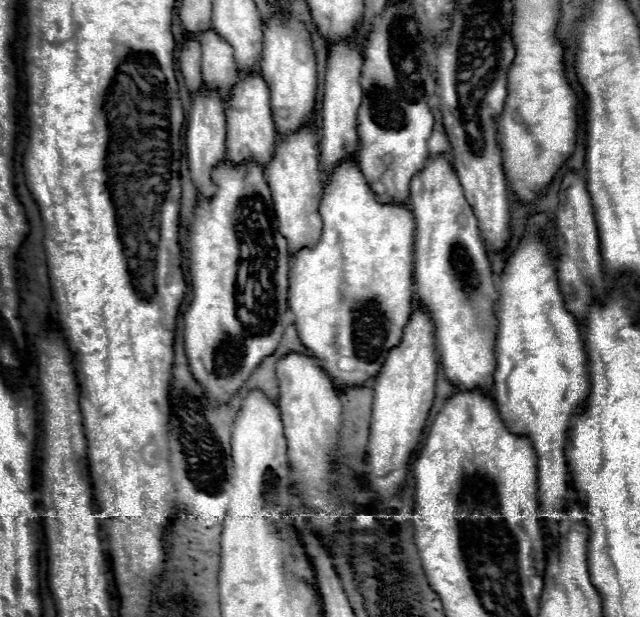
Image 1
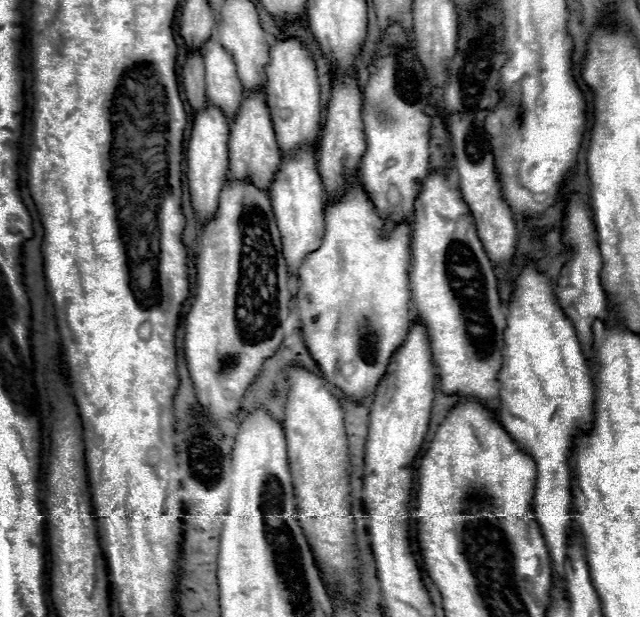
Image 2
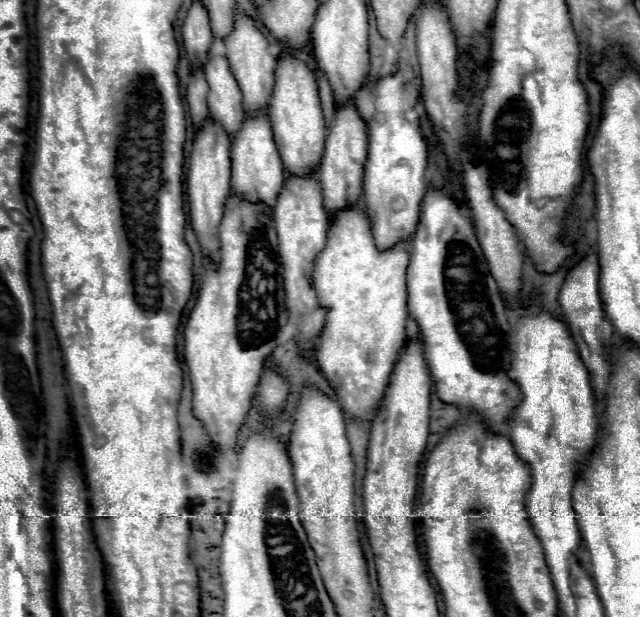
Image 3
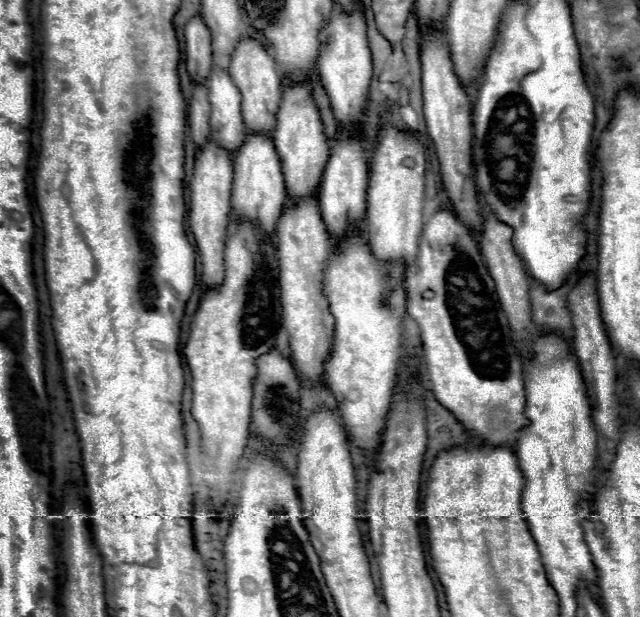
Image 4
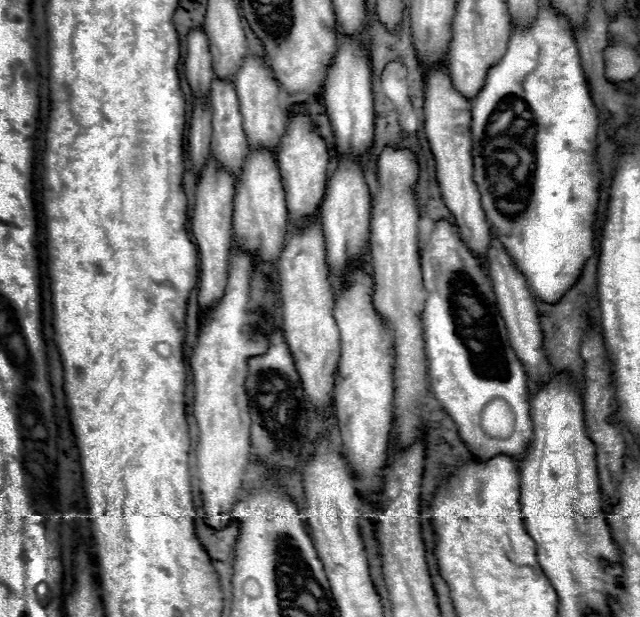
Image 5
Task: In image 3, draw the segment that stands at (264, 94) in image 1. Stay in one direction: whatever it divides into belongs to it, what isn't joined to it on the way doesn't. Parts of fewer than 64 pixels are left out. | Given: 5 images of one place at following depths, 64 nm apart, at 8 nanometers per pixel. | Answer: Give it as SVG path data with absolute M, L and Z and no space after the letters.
M244 118L242 130L236 134L230 146L230 160L232 160L230 184L234 194L240 194L250 202L262 202L264 206L268 206L268 212L272 214L274 202L278 200L278 190L282 190L284 168L282 168L282 160L268 118L256 118L256 120Z

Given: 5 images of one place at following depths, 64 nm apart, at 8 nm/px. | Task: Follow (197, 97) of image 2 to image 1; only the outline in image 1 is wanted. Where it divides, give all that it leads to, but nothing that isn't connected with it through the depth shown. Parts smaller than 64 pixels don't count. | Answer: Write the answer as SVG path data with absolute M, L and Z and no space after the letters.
M186 38L180 54L180 70L184 84L190 94L196 94L202 88L202 52L196 38Z

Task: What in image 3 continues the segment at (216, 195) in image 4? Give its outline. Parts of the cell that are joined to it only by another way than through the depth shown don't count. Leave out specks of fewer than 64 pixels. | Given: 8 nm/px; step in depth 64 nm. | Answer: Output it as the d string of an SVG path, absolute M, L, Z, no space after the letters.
M208 120L204 130L194 138L190 166L188 166L188 202L190 202L190 224L202 248L206 260L218 258L218 226L222 222L224 204L230 196L230 140L222 132L220 124Z

